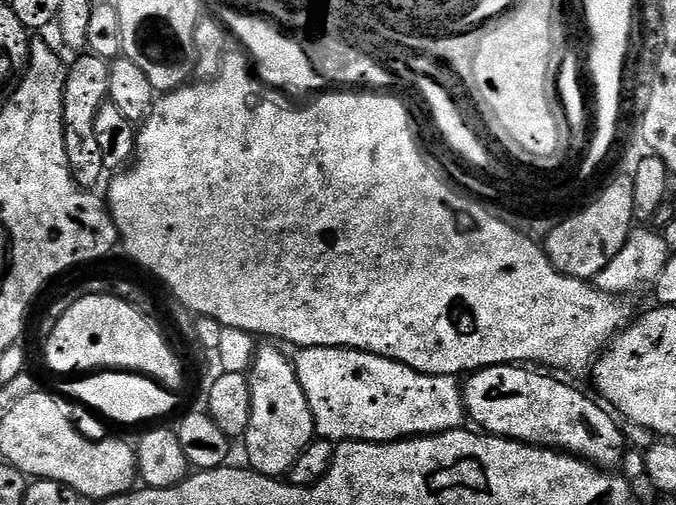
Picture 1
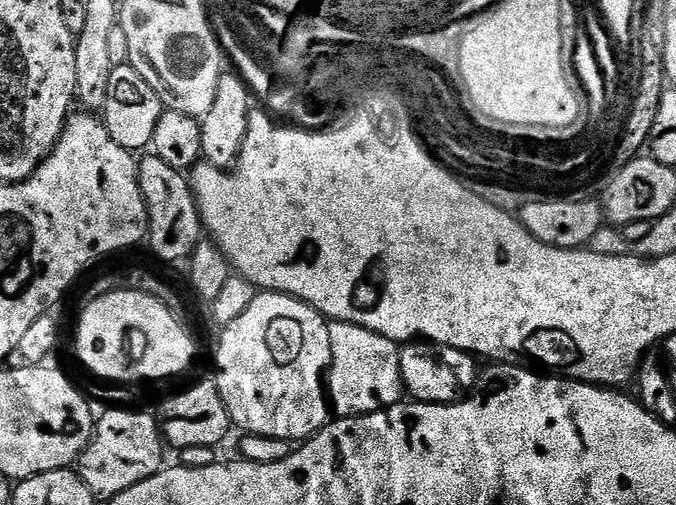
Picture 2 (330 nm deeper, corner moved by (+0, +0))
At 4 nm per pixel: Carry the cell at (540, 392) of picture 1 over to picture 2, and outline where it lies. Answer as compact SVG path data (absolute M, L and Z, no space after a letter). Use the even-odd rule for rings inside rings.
M409 342L400 348L400 373L404 391L421 404L454 404L465 399L478 379L477 361L471 352L463 352L448 344Z

